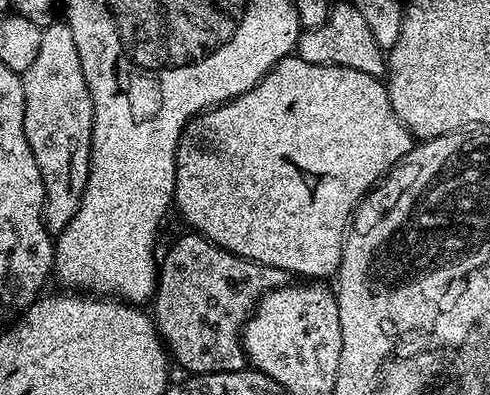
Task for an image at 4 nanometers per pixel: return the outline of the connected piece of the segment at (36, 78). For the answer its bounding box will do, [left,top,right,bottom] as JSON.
[23,21,94,233]

